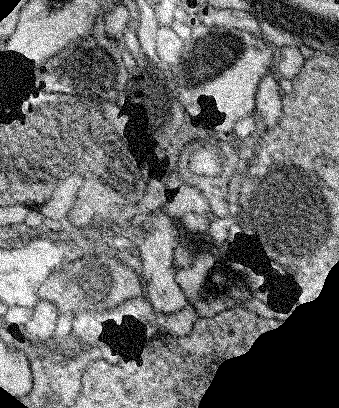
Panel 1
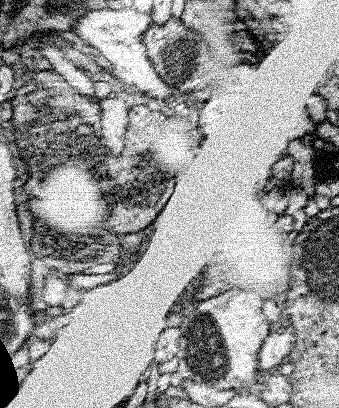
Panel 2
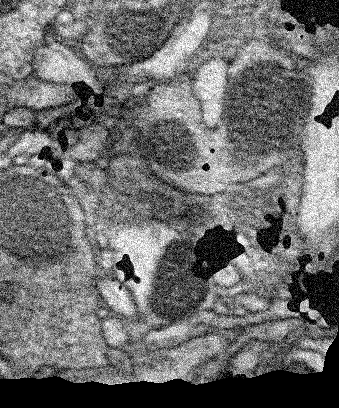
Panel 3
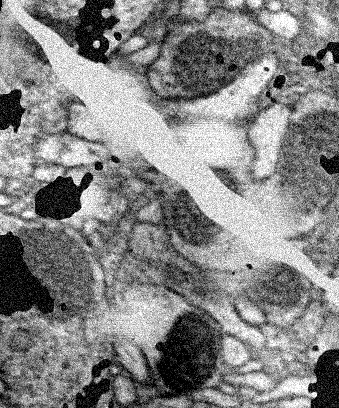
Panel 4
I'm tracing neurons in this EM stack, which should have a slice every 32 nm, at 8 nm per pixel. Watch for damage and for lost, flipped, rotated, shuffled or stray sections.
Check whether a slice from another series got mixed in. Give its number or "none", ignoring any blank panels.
none

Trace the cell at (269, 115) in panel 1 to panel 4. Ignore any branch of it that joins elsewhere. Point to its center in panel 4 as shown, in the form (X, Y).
(132, 359)

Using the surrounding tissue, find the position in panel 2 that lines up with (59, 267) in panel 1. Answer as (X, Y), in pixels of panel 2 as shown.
(150, 63)

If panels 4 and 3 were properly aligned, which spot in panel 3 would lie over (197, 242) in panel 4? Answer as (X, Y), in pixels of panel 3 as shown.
(176, 167)

